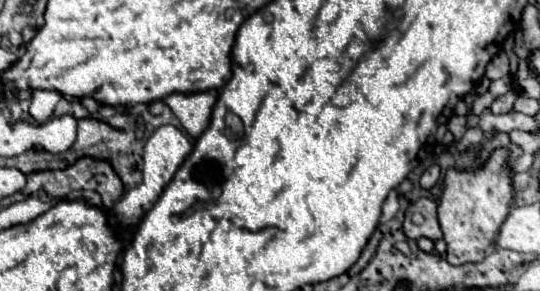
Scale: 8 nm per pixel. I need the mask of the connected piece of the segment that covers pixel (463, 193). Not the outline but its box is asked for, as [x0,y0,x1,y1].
[438,149,512,265]

